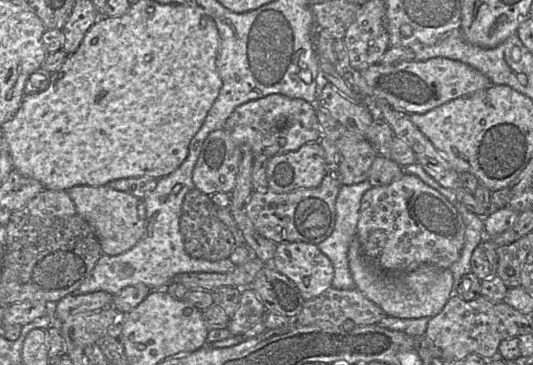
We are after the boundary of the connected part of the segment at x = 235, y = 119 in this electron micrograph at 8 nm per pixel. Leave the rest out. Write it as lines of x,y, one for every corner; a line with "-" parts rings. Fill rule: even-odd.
272,94
238,106
223,129
242,151
250,150
254,158
258,155
271,158
319,142
321,128
316,111
315,106
305,100

